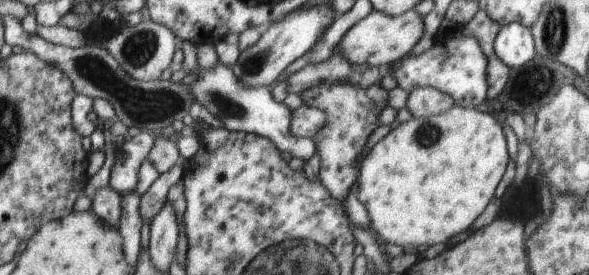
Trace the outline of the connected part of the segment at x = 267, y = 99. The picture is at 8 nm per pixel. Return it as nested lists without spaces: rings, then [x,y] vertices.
[[[219,63],[212,69],[197,68],[192,71],[196,73],[198,79],[191,83],[191,93],[194,102],[198,101],[224,125],[224,128],[231,132],[250,132],[270,139],[272,143],[281,151],[286,151],[304,163],[316,153],[316,144],[312,138],[299,138],[292,135],[290,131],[290,119],[292,110],[283,102],[274,101],[272,92],[266,87],[246,87],[242,85],[240,79],[236,79],[231,67],[226,67]]]

